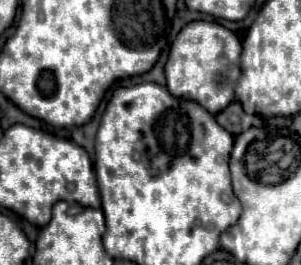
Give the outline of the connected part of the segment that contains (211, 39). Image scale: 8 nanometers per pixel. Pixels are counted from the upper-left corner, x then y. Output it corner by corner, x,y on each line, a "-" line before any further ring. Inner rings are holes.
197,20
188,23
170,47
166,61
168,91
178,99
192,99
200,103
208,113
218,115
234,99
234,87
240,75
241,53
242,42
230,29
212,21

